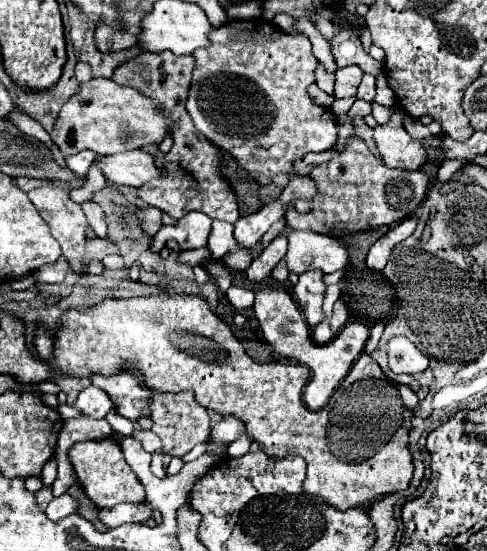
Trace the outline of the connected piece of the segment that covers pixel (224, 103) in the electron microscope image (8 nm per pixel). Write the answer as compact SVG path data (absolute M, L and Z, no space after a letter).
M249 19L249 21L229 21L225 25L221 25L219 29L211 29L209 33L211 45L205 49L197 49L193 51L195 57L195 71L193 71L193 79L191 79L191 87L189 87L189 95L187 95L187 111L191 115L191 119L195 121L195 127L207 137L211 139L213 145L221 147L223 151L231 153L233 159L249 173L257 173L257 175L265 175L265 177L275 177L279 173L291 173L293 169L293 161L299 155L305 155L309 151L327 151L333 147L335 139L337 139L337 123L335 123L335 115L331 109L327 107L319 107L311 101L311 97L307 95L307 87L311 83L315 83L315 67L317 67L317 59L311 53L311 43L307 37L303 35L289 35L279 31L273 23L267 23L263 19Z

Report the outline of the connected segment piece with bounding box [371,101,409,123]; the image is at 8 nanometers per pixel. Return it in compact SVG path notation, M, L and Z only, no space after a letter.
M372 102L371 105L373 105L373 111L371 111L371 115L377 119L377 123L387 123L387 119L390 119L391 112L395 111L401 111L404 114L404 117L408 117L409 115L402 111L399 107L384 107L380 104L377 104L376 102Z

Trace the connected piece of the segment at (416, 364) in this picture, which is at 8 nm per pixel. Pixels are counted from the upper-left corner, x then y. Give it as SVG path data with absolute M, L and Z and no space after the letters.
M393 337L387 345L389 353L389 369L393 373L421 373L429 367L429 359L407 339Z

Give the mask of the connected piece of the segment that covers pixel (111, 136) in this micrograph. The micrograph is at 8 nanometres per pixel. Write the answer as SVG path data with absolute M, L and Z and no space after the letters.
M91 79L63 105L51 139L65 157L83 149L91 149L97 155L113 155L161 143L165 135L171 135L171 129L173 121L163 113L163 105L157 99L145 97L133 87L117 85L111 79Z

